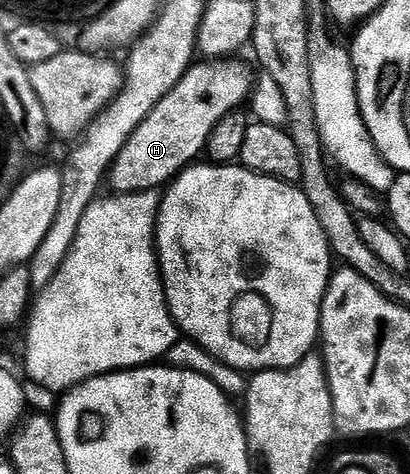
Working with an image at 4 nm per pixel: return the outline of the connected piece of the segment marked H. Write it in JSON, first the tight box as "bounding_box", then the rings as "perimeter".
{"bounding_box":[111,57,255,192],"perimeter":[[[226,57],[216,61],[205,61],[209,63],[198,62],[190,67],[188,73],[179,81],[179,85],[175,85],[175,89],[171,89],[171,93],[167,93],[167,97],[163,97],[163,101],[159,101],[155,109],[151,109],[143,125],[139,125],[139,129],[131,133],[127,145],[111,168],[114,192],[156,191],[164,188],[196,160],[193,158],[197,154],[200,156],[204,152],[205,143],[211,137],[211,129],[215,129],[215,125],[219,125],[223,117],[227,117],[232,111],[242,110],[250,102],[255,75],[249,72],[247,64],[240,63],[239,60],[237,57]]]}

